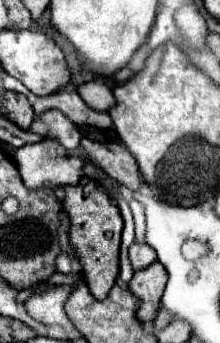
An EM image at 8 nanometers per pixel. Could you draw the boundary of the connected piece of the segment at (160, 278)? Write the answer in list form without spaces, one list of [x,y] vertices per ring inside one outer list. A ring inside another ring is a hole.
[[[154,262],[152,266],[134,272],[128,290],[140,300],[140,306],[136,310],[136,318],[146,324],[152,322],[158,308],[160,308],[160,298],[166,286],[168,274],[164,272],[164,266],[160,262]]]

